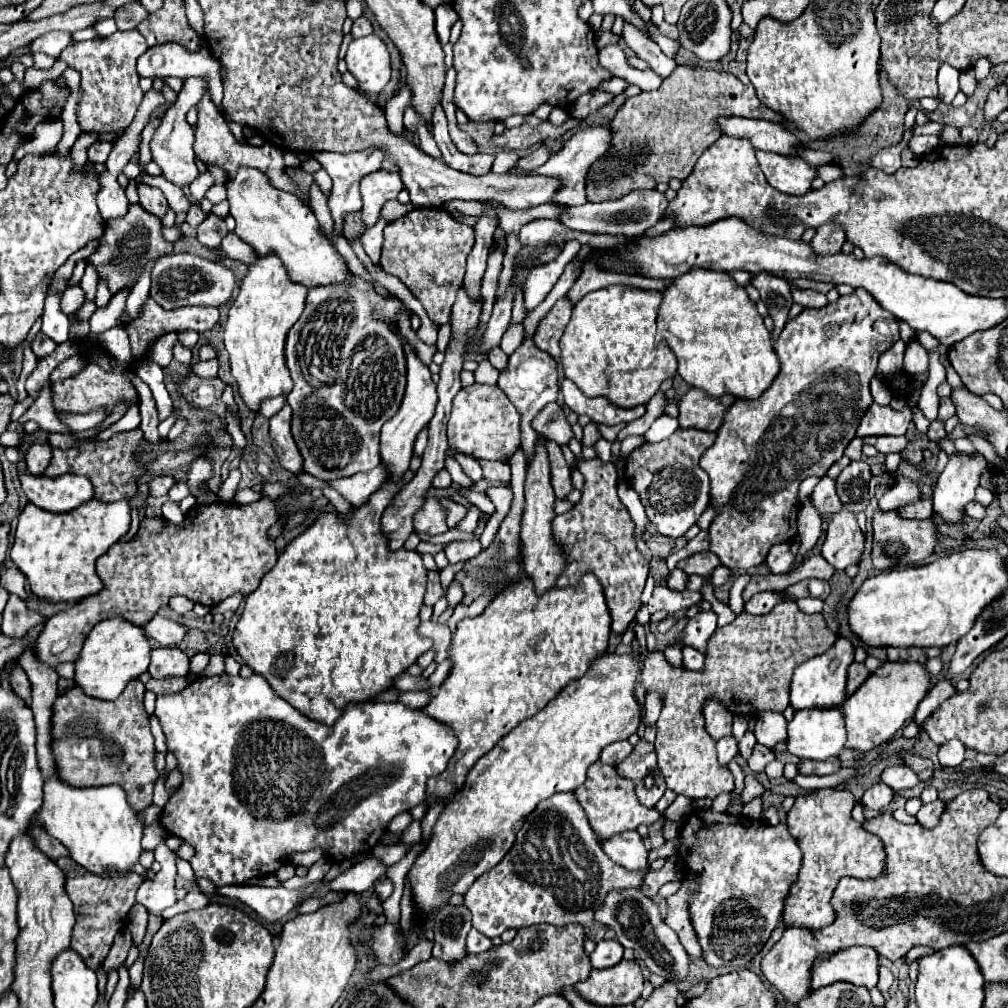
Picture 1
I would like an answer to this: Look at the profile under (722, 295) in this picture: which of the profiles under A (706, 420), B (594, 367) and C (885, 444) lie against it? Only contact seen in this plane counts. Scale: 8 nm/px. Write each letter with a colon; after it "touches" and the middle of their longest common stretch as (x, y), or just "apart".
A: touches (711, 395)
B: touches (656, 332)
C: apart

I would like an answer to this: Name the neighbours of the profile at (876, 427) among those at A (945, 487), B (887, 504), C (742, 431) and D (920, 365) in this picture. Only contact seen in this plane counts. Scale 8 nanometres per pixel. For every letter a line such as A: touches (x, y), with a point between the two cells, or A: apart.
A: apart
B: apart
C: touches (861, 418)
D: apart

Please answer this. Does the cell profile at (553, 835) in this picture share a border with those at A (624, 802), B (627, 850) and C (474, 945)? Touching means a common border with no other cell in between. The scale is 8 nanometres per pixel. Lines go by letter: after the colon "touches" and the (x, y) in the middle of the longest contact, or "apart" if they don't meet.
A: touches (585, 815)
B: touches (621, 864)
C: touches (482, 933)

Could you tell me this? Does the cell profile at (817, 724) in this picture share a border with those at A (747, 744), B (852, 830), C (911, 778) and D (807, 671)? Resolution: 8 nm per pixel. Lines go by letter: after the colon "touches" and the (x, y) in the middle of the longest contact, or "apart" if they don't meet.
A: apart
B: apart
C: apart
D: touches (818, 707)

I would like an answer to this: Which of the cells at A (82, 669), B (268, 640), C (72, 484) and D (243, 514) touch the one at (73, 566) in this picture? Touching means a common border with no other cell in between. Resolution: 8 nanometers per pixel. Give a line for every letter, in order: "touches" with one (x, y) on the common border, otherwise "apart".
A: apart
B: apart
C: touches (58, 512)
D: touches (98, 575)

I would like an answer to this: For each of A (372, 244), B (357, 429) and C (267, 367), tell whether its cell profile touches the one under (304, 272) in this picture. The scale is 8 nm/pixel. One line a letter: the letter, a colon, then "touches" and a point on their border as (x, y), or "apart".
A: apart
B: touches (332, 284)
C: touches (284, 267)

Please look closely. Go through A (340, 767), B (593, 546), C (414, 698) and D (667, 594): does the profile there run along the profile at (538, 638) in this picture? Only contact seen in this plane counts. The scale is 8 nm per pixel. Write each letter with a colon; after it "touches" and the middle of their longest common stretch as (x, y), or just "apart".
A: touches (451, 757)
B: touches (602, 589)
C: touches (430, 699)
D: apart

